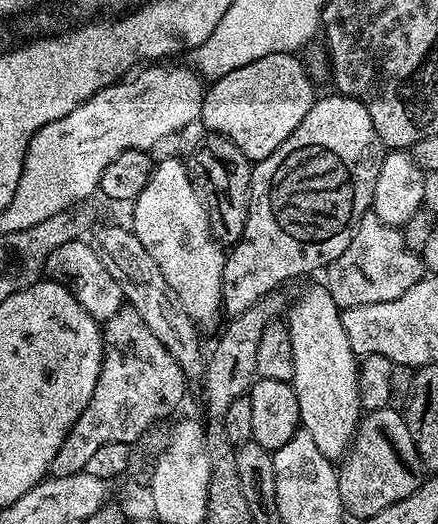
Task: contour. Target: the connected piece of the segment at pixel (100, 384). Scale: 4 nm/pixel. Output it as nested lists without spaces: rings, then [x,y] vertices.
[[[122,307],[115,315],[111,315],[111,319],[104,322],[101,342],[103,359],[95,391],[91,395],[91,403],[83,407],[83,415],[79,415],[79,419],[75,419],[75,427],[67,431],[63,447],[55,451],[55,459],[51,459],[49,468],[49,473],[54,477],[82,472],[87,459],[104,444],[121,443],[132,446],[160,417],[167,416],[185,397],[185,384],[187,384],[185,373],[182,372],[179,363],[171,359],[171,351],[167,351],[167,347],[163,347],[163,343],[159,343],[159,339],[151,335],[147,323],[139,319],[134,309]]]

